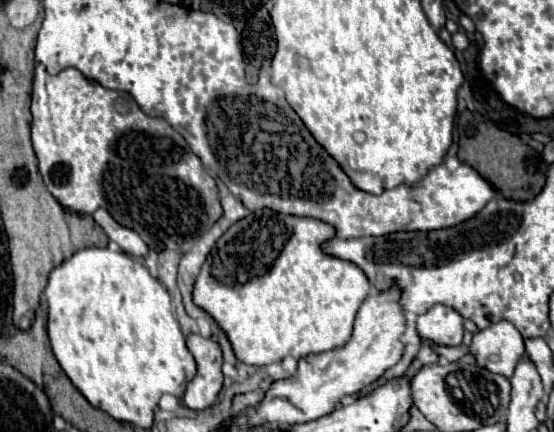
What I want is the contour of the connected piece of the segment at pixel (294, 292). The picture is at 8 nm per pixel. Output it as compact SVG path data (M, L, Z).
M261 209L261 211L255 211L251 215L247 215L245 219L241 219L239 223L233 223L223 235L221 239L217 241L217 257L219 257L219 263L215 259L209 259L203 267L201 267L201 273L195 281L195 289L193 289L193 301L205 309L211 317L215 317L215 321L225 329L231 345L233 345L233 351L237 355L239 361L247 363L247 365L269 365L269 363L283 362L286 363L286 371L283 373L281 379L292 377L297 370L297 359L305 357L305 355L311 355L311 353L323 353L323 351L331 351L331 349L337 349L337 347L343 347L347 343L347 339L351 339L351 331L353 331L353 321L355 321L355 315L359 311L359 305L363 303L363 299L369 295L371 291L371 283L367 279L367 275L351 261L345 261L345 259L339 259L339 257L333 257L329 253L325 253L321 249L323 241L325 239L333 239L335 237L335 227L331 227L329 223L323 223L319 219L311 219L311 217L295 217L295 215L283 215L283 213L275 213L271 209Z

